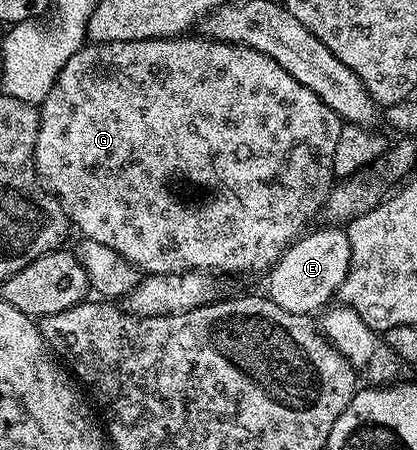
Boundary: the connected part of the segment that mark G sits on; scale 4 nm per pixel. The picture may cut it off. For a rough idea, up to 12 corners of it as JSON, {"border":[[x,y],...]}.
{"border":[[85,45],[32,165],[146,274],[267,271],[342,119],[270,56]]}

